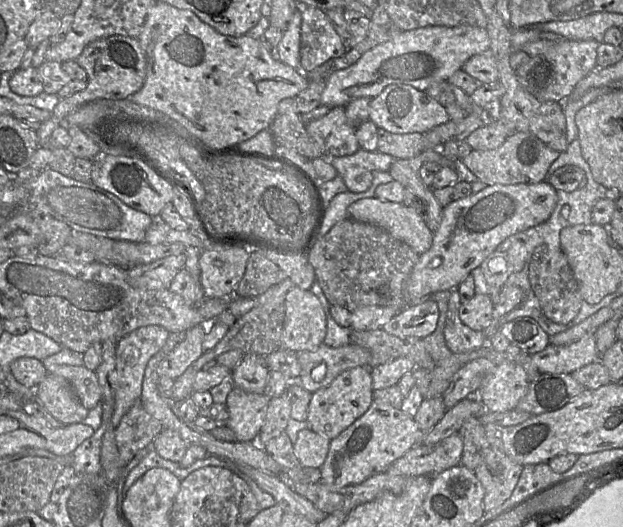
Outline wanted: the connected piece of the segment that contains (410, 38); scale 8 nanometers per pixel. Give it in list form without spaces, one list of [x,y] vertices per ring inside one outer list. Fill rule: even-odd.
[[[429,25],[401,31],[393,38],[366,51],[355,63],[331,74],[321,94],[321,104],[331,108],[346,106],[359,97],[375,97],[386,86],[410,84],[426,91],[434,82],[449,79],[473,55],[489,50],[491,39],[487,28],[471,25],[448,27]]]

